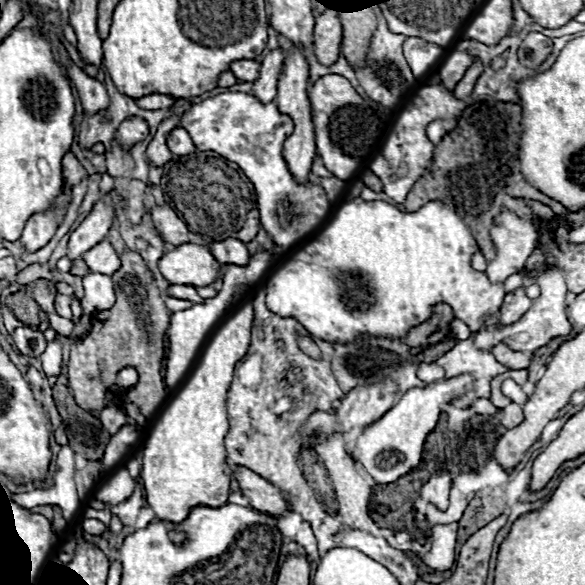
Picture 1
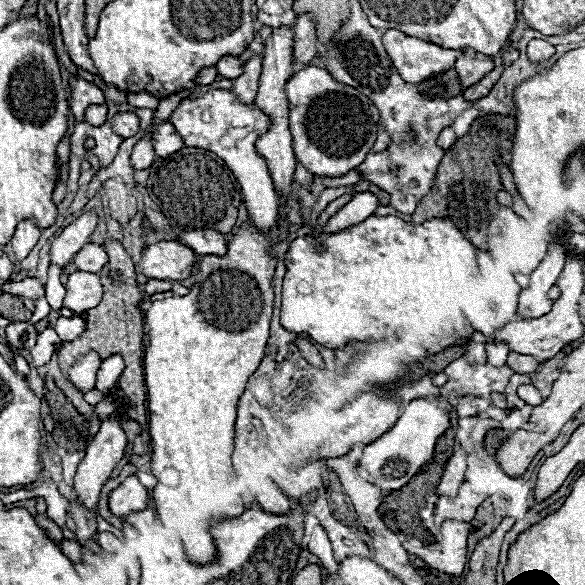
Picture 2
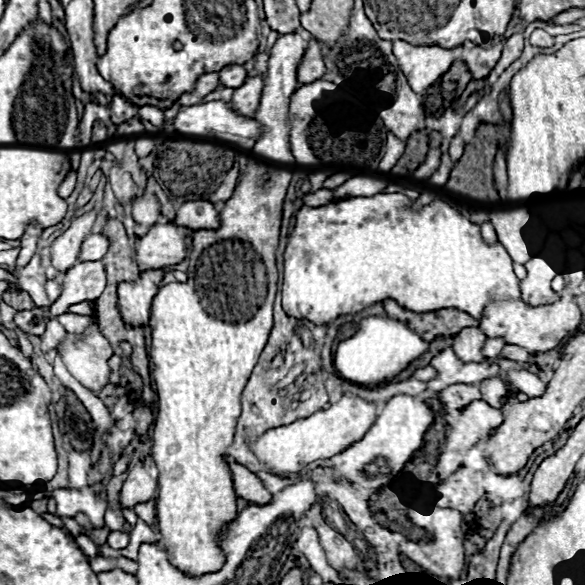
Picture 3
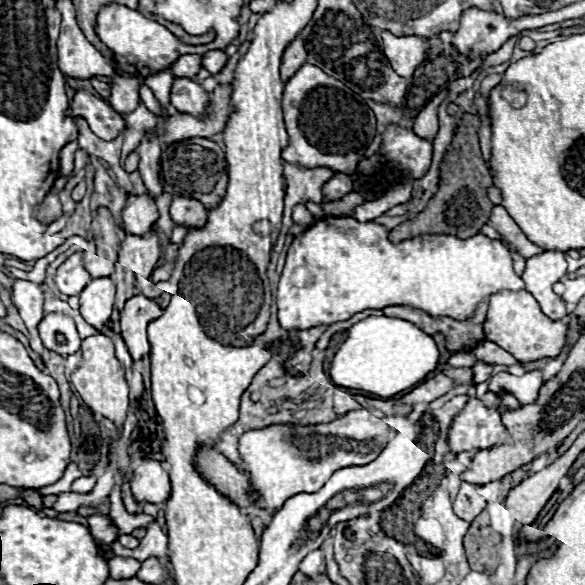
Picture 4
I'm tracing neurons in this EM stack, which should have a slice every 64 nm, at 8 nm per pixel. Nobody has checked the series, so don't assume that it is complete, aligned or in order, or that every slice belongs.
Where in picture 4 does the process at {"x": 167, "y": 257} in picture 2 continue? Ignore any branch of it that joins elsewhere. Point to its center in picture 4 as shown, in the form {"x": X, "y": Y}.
{"x": 137, "y": 258}

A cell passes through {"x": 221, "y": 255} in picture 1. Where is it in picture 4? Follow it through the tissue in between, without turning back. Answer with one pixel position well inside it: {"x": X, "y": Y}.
{"x": 185, "y": 211}

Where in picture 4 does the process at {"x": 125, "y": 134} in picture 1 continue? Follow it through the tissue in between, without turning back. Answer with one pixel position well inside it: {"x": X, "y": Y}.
{"x": 125, "y": 87}

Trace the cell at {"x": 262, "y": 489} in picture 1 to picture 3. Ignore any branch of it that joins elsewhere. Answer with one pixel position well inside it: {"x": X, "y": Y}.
{"x": 247, "y": 485}

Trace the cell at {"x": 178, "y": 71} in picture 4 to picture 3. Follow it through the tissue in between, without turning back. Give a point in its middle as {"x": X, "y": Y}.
{"x": 208, "y": 83}

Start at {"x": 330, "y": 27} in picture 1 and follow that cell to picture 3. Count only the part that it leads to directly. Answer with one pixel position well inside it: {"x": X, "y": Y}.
{"x": 311, "y": 68}

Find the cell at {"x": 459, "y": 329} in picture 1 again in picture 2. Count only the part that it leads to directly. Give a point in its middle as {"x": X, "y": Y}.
{"x": 541, "y": 339}

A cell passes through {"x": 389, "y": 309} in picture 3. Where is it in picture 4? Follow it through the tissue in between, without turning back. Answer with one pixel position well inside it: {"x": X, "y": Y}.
{"x": 462, "y": 334}

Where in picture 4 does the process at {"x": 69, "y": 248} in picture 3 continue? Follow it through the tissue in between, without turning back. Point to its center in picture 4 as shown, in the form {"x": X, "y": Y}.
{"x": 71, "y": 277}

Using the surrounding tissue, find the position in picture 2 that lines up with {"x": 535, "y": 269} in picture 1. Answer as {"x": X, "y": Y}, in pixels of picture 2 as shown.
{"x": 545, "y": 270}

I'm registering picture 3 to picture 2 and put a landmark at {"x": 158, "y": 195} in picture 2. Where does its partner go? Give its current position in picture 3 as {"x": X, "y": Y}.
{"x": 159, "y": 174}

